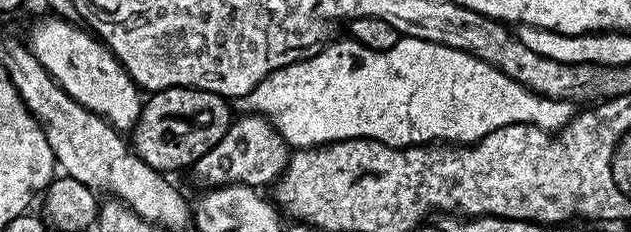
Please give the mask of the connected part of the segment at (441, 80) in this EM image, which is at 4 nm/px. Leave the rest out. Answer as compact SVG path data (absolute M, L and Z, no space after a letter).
M404 36L396 39L396 44L392 48L383 48L378 52L375 48L366 48L363 44L358 44L355 40L336 39L327 45L320 52L314 52L307 60L298 60L281 70L273 70L261 82L249 90L249 94L242 97L242 111L247 114L258 114L265 117L272 126L285 138L285 142L295 150L300 148L322 148L324 144L336 144L342 140L376 140L385 146L394 148L415 148L419 144L433 144L436 142L446 142L456 146L464 144L476 144L479 140L493 130L501 130L510 124L532 124L538 128L548 130L558 130L563 128L571 120L573 115L573 104L570 100L551 100L547 96L539 96L536 92L530 92L525 86L521 86L513 78L509 78L501 70L494 68L489 62L477 58L468 52L462 52L449 46L441 46L437 42L425 42L417 38Z

